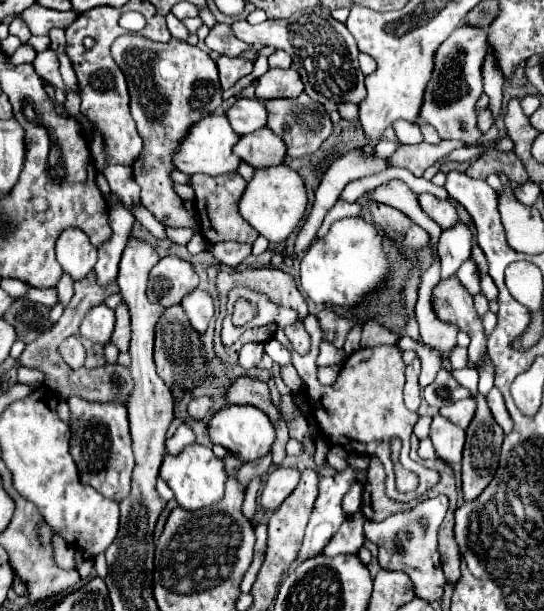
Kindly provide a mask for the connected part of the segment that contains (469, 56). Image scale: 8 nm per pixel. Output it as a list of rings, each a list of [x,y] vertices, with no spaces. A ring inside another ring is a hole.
[[[460,24],[438,48],[436,56],[434,56],[434,72],[432,72],[432,78],[426,86],[426,92],[424,92],[424,102],[422,102],[422,108],[420,108],[420,114],[418,114],[418,120],[416,124],[430,124],[438,130],[440,138],[456,138],[456,140],[462,140],[466,142],[468,146],[474,146],[478,142],[478,138],[482,136],[480,130],[476,128],[476,114],[474,114],[474,104],[478,100],[478,96],[482,94],[482,66],[484,66],[484,58],[486,58],[486,50],[488,50],[488,44],[486,44],[486,32],[480,30],[480,28],[474,28],[470,24]]]

